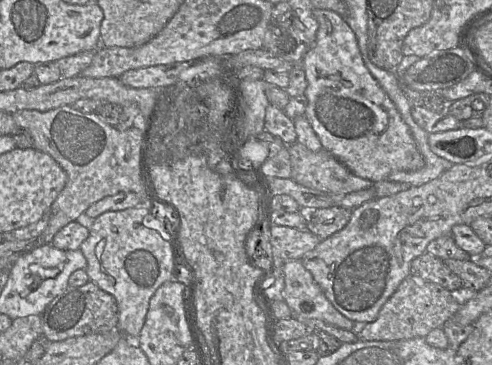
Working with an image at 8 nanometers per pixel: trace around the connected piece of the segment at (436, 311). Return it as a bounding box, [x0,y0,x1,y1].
[357,274,461,341]

